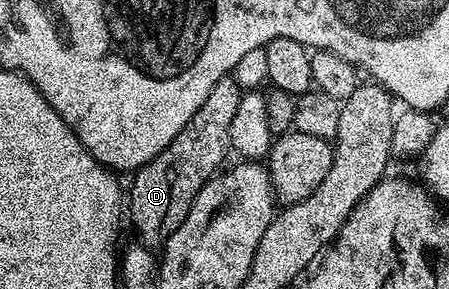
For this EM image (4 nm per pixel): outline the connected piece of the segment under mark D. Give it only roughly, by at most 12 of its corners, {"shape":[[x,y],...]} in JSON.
{"shape":[[213,84],[189,124],[134,171],[129,222],[162,248],[231,150],[244,91]]}

